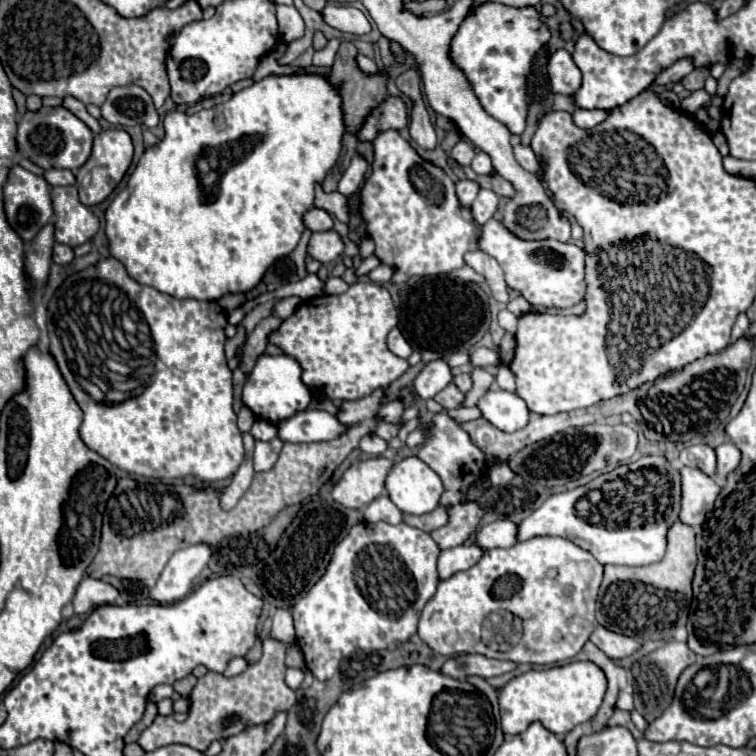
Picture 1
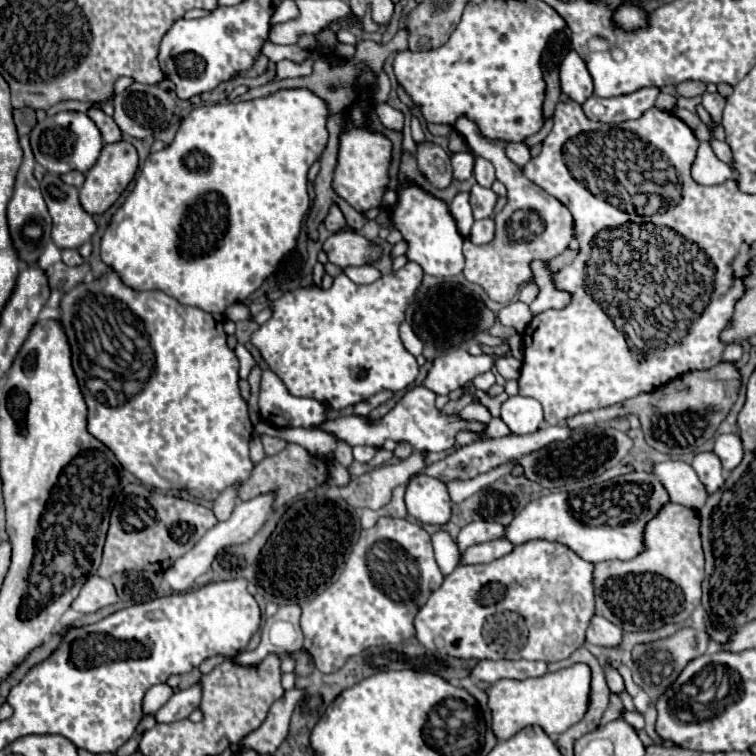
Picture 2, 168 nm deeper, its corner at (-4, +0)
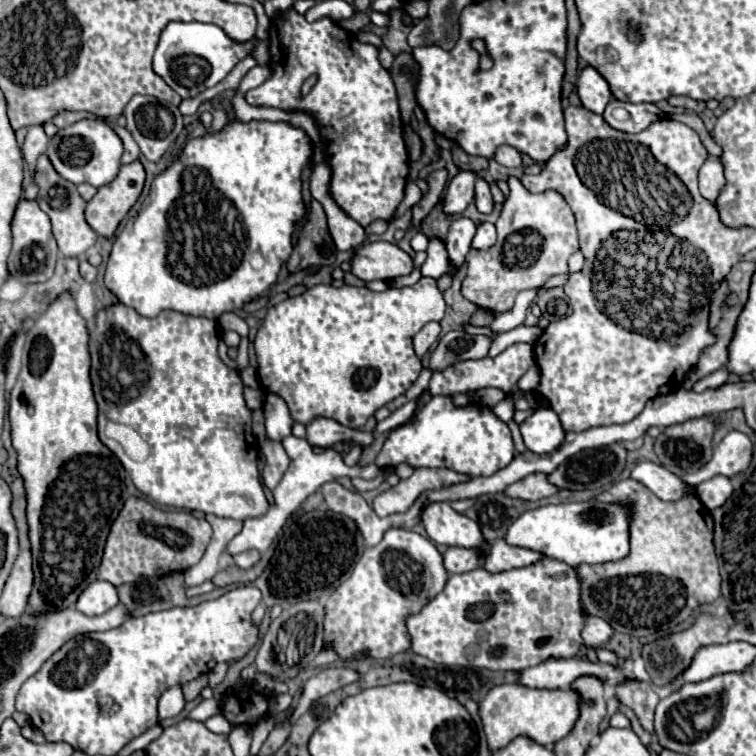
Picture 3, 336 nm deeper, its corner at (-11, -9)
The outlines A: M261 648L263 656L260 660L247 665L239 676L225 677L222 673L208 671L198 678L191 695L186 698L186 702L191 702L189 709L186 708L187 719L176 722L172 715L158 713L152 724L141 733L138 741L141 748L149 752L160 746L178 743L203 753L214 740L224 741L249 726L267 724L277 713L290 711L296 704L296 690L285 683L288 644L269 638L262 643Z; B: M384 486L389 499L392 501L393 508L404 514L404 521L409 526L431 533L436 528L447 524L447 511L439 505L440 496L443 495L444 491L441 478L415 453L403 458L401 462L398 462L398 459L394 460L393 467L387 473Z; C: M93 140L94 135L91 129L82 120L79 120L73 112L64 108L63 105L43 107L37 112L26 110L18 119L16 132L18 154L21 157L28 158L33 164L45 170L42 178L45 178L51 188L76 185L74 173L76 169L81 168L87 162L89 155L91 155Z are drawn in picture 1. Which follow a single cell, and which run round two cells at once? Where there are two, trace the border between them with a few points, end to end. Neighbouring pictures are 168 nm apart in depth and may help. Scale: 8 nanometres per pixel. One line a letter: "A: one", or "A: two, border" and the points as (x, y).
A: one
B: two, border (440, 506), (426, 513), (404, 515)
C: two, border (45, 170), (49, 167), (63, 167), (74, 172)

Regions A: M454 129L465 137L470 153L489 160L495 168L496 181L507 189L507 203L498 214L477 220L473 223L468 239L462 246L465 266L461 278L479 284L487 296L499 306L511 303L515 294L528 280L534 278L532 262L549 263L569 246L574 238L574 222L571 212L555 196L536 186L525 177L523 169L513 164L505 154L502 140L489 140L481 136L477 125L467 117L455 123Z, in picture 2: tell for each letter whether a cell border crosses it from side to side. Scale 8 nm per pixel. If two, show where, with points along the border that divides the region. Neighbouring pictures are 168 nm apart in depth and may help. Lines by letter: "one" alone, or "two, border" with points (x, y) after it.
A: two, border (492, 216), (494, 233), (489, 241), (477, 244), (467, 239)

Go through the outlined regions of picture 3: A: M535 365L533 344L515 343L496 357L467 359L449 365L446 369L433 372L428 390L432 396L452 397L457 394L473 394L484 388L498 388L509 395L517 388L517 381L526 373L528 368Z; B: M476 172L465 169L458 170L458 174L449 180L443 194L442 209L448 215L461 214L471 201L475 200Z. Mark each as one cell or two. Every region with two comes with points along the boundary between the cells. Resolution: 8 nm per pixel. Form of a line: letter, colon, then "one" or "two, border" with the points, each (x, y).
A: one
B: one

